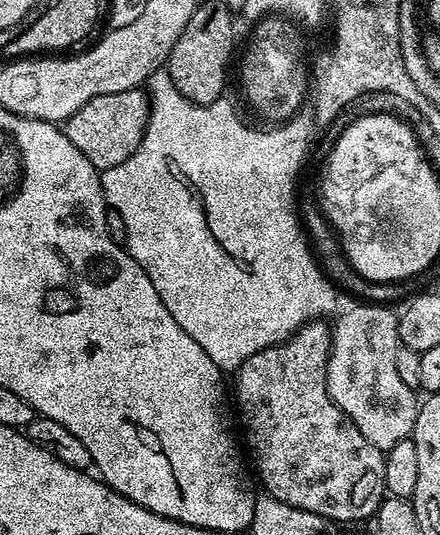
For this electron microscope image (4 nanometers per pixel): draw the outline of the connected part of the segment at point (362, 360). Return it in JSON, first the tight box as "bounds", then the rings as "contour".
{"bounds":[328,301,420,452],"contour":[[[367,301],[352,307],[332,327],[332,352],[328,355],[328,396],[337,403],[344,414],[358,425],[362,437],[382,452],[388,452],[398,441],[411,436],[420,412],[417,392],[402,377],[398,377],[396,348],[401,346],[398,315],[391,306],[373,305]]]}

